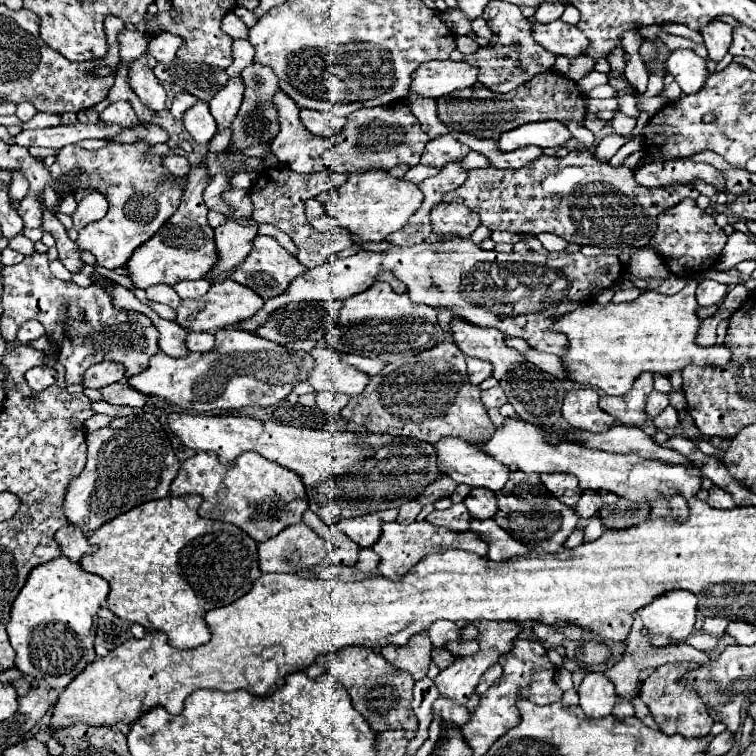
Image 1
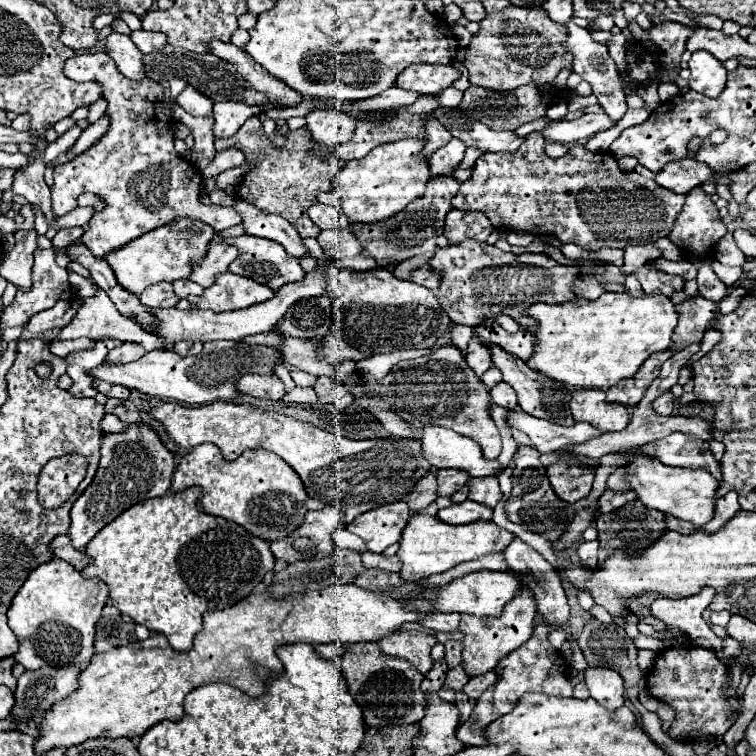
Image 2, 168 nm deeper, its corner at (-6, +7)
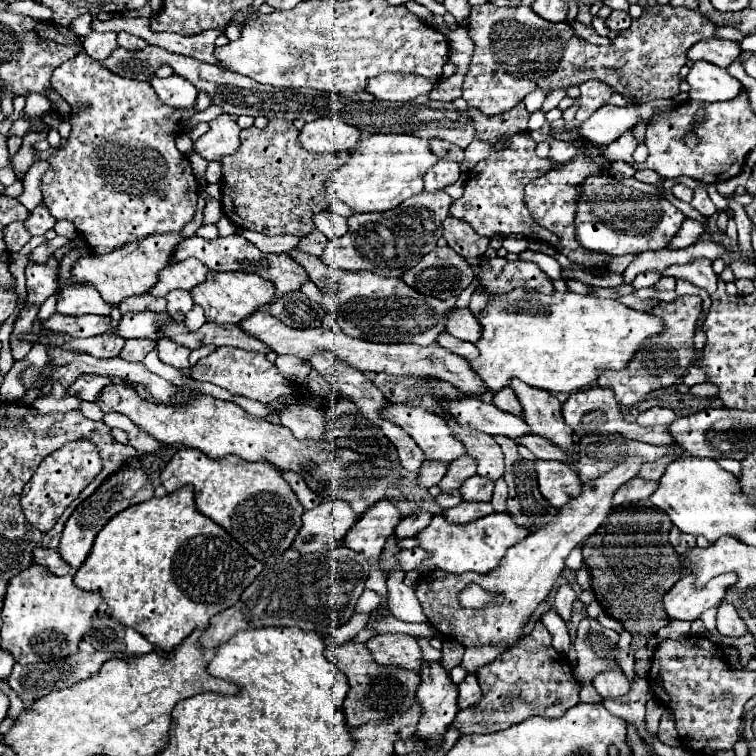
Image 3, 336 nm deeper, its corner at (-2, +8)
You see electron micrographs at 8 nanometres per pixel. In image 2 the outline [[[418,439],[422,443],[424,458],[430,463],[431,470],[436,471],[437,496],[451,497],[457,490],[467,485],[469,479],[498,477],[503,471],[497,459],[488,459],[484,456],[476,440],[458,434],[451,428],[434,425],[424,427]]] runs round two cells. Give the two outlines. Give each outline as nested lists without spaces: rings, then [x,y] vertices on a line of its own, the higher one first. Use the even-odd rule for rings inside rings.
[[[434,425],[424,427],[418,439],[422,443],[421,450],[423,456],[430,463],[432,471],[458,468],[458,470],[467,472],[470,479],[487,479],[492,476],[498,477],[503,471],[497,459],[488,459],[484,456],[482,448],[476,443],[476,440],[458,434],[458,432],[451,430],[451,428]]]
[[[458,468],[436,470],[437,496],[452,496],[457,490],[467,485],[470,476]]]

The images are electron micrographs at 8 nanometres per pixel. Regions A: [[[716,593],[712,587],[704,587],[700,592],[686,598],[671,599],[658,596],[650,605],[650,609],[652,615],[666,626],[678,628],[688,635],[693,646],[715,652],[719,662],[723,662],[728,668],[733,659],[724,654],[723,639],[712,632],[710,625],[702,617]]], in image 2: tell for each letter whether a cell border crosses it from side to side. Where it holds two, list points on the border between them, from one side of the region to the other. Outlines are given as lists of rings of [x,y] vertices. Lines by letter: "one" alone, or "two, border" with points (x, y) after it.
A: one

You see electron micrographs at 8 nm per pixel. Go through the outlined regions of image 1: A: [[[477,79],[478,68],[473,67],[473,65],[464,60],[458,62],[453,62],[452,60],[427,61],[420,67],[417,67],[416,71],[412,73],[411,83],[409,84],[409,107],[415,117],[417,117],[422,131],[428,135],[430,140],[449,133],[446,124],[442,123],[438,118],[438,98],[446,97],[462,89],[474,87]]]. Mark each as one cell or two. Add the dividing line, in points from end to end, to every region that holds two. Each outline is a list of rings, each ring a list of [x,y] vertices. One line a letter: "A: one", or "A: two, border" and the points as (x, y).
A: two, border (409, 94), (413, 93), (436, 100)

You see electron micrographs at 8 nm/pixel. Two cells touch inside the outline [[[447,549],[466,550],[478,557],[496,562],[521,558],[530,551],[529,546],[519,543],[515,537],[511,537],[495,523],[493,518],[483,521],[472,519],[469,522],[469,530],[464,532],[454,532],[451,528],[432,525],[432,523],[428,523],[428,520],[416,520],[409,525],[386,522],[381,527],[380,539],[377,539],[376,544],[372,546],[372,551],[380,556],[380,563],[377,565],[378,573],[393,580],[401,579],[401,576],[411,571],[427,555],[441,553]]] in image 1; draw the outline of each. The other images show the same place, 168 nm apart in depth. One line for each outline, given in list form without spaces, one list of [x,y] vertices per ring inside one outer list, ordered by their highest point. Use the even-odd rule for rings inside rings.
[[[493,518],[483,521],[470,520],[469,531],[480,535],[485,544],[488,544],[487,559],[492,561],[502,562],[521,558],[530,551],[529,546],[519,543],[515,537],[511,537],[509,533],[495,523]]]
[[[428,520],[417,521],[403,525],[397,522],[386,522],[381,527],[380,539],[372,546],[372,551],[380,556],[377,565],[378,573],[388,579],[398,580],[406,575],[417,565],[420,560],[429,554],[437,554],[447,549],[466,550],[478,557],[487,558],[488,544],[481,539],[480,535],[473,532],[454,532],[451,528],[432,525]]]

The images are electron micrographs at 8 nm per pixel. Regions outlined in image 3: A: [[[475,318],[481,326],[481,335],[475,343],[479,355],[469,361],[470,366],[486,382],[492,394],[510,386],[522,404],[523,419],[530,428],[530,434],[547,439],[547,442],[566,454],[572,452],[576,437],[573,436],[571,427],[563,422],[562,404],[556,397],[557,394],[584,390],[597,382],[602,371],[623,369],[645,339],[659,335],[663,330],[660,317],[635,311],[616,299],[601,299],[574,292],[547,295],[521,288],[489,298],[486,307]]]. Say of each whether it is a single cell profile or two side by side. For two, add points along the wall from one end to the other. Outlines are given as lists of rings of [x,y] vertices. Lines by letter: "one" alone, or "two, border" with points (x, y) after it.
A: two, border (509, 385), (514, 378), (517, 378), (530, 386), (556, 394)

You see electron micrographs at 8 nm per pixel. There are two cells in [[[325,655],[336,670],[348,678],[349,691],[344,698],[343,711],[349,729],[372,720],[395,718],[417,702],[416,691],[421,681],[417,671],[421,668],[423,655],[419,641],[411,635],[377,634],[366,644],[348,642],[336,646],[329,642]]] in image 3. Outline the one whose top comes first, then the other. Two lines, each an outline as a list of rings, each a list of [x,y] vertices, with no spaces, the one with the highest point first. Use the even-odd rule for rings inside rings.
[[[403,633],[377,634],[366,641],[372,658],[380,665],[400,667],[408,671],[419,671],[423,655],[419,641]]]
[[[329,642],[325,655],[336,670],[344,673],[348,678],[349,691],[344,698],[343,711],[349,729],[372,720],[395,718],[409,711],[410,706],[417,702],[416,691],[421,681],[417,671],[376,663],[365,644],[348,642],[336,646]]]

